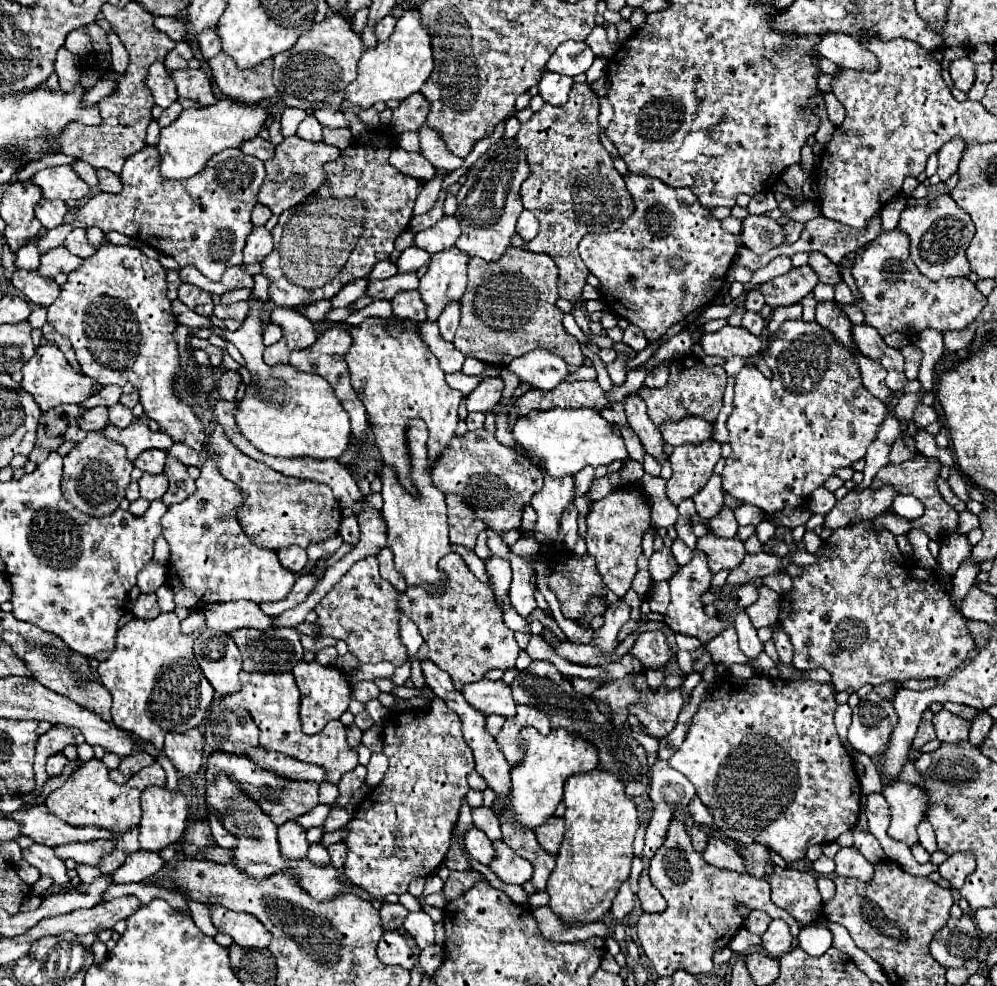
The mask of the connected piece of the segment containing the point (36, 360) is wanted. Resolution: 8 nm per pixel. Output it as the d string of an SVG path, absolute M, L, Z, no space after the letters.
M53 342L39 346L35 356L29 362L25 362L21 386L23 386L25 392L29 392L35 398L35 402L39 404L39 408L43 412L57 408L57 406L63 406L63 404L81 404L83 400L87 400L89 396L93 396L95 392L101 390L101 386L93 378L87 378L81 372L75 372L69 366L69 362L65 360L63 352Z

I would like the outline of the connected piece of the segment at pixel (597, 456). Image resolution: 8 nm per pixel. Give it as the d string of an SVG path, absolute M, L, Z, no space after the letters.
M561 408L533 414L533 418L517 418L513 438L527 450L531 462L555 478L575 476L585 466L609 466L615 460L623 462L629 458L623 438L613 432L613 426L599 412L589 408Z

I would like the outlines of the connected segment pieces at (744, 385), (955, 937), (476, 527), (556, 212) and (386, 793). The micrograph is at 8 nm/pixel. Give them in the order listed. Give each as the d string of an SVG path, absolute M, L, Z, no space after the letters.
M785 320L769 342L763 360L771 366L773 380L767 380L755 366L745 366L737 374L735 408L727 418L731 456L725 460L721 476L727 494L761 508L765 514L775 514L787 506L803 506L807 494L819 488L837 468L861 460L867 446L877 438L887 406L865 390L851 352L817 322Z
M963 914L961 918L949 918L947 924L933 936L929 948L941 966L951 968L977 956L979 942L981 938L975 922Z
M445 494L447 514L449 514L449 540L451 544L461 544L469 550L475 548L477 534L485 530L485 522L481 522L475 512L461 502L457 494Z
M573 84L565 106L545 104L541 110L533 112L533 116L527 122L521 124L521 130L517 134L517 142L525 148L527 162L533 170L529 180L525 180L521 186L523 206L525 206L525 210L531 210L541 222L541 228L539 228L539 234L535 236L535 240L525 242L523 248L529 248L531 252L547 254L549 258L553 258L553 262L559 268L559 282L557 282L559 296L569 300L569 302L573 302L573 300L583 302L581 290L583 290L585 280L589 276L589 270L581 262L579 252L577 252L579 240L589 232L617 230L635 210L631 194L625 188L623 176L613 168L611 156L607 154L607 150L599 142L599 122L597 122L599 102L597 100L599 98L591 90L589 84Z
M433 696L429 708L425 710L403 710L403 712L393 712L389 714L389 718L385 718L383 722L383 754L389 756L389 770L385 774L385 778L381 780L379 786L375 786L375 792L373 794L373 804L369 804L369 808L361 808L361 816L355 816L349 824L347 824L347 848L349 848L349 854L347 854L347 860L345 860L345 866L343 866L343 872L345 876L359 888L367 890L369 894L373 896L387 896L391 892L395 894L405 894L407 892L407 886L413 878L417 876L431 876L439 864L443 862L445 854L449 852L449 846L451 846L451 834L453 834L453 826L457 824L457 818L459 818L459 810L461 810L461 800L465 798L465 794L469 792L469 784L467 784L467 774L473 770L473 754L469 750L469 746L465 746L463 738L461 738L461 720L445 706L443 698L439 696Z

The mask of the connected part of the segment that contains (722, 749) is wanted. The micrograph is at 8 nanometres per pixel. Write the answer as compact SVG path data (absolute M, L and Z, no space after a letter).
M721 676L719 690L709 690L699 704L681 748L669 758L669 766L697 788L699 800L709 808L717 826L733 840L763 844L787 864L803 860L809 844L831 844L843 832L853 830L861 810L859 776L837 736L833 724L835 706L833 684Z

